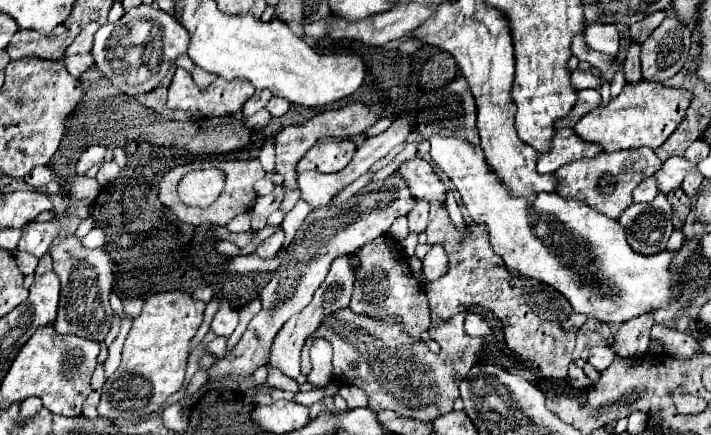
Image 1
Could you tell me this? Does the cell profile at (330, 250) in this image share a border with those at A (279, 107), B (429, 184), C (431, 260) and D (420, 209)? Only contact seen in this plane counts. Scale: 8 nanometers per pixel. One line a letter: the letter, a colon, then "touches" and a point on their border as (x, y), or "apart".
A: apart
B: touches (406, 184)
C: apart
D: touches (412, 207)

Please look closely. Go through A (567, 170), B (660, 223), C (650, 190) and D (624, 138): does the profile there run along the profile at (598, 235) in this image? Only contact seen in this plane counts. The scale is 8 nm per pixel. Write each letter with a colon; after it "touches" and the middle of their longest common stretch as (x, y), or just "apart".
A: touches (586, 204)
B: touches (631, 246)
C: apart
D: apart

